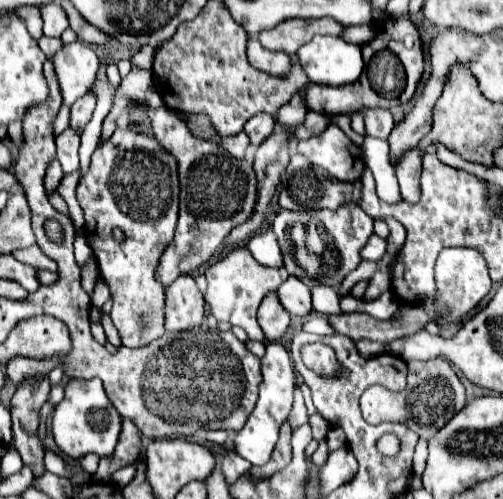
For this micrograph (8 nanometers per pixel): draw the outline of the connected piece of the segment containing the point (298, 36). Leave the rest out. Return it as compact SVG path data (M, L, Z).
M290 18L270 30L262 30L258 34L258 40L268 50L282 50L294 56L296 50L314 34L340 34L342 28L342 24L330 18Z

